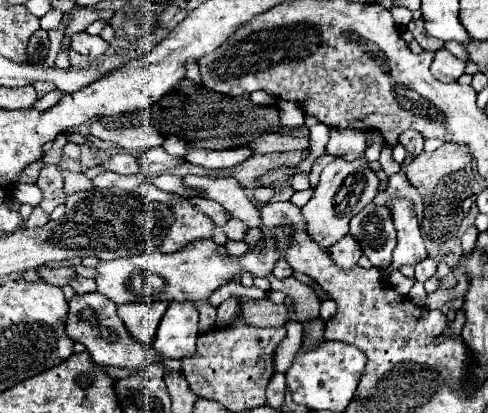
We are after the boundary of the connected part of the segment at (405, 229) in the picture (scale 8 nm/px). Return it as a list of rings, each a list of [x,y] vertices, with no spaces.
[[[395,198],[385,204],[391,212],[395,230],[397,230],[397,248],[393,252],[393,264],[390,269],[399,270],[401,266],[415,266],[427,258],[427,250],[419,232],[415,206],[409,198]]]

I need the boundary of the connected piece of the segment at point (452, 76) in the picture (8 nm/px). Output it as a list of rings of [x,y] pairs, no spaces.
[[[441,48],[435,54],[435,60],[431,64],[431,72],[441,82],[457,82],[459,76],[465,74],[465,62],[455,58],[447,48]]]

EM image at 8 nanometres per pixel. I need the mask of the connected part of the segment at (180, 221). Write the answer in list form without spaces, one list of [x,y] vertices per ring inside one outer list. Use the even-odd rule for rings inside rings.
[[[173,200],[171,210],[175,214],[175,222],[171,224],[163,244],[159,246],[159,252],[173,254],[193,244],[195,240],[213,238],[215,224],[205,212],[197,210],[187,200]]]

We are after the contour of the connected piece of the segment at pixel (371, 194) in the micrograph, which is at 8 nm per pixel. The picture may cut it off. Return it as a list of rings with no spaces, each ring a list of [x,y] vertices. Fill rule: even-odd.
[[[341,156],[335,158],[323,172],[321,180],[311,196],[311,200],[301,208],[303,218],[307,222],[307,232],[313,242],[321,246],[321,250],[329,250],[337,240],[349,234],[349,222],[355,214],[359,214],[377,194],[379,178],[373,170],[369,170],[363,162],[345,162]]]

